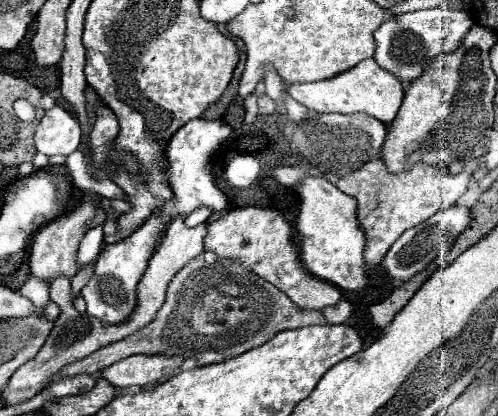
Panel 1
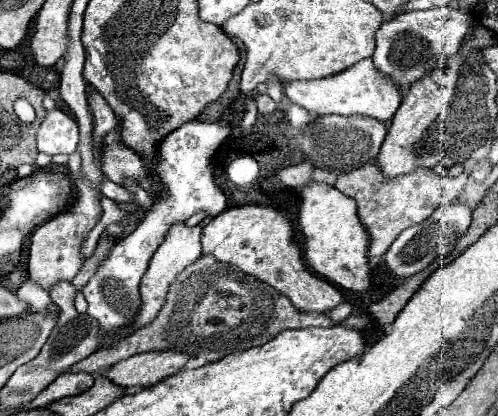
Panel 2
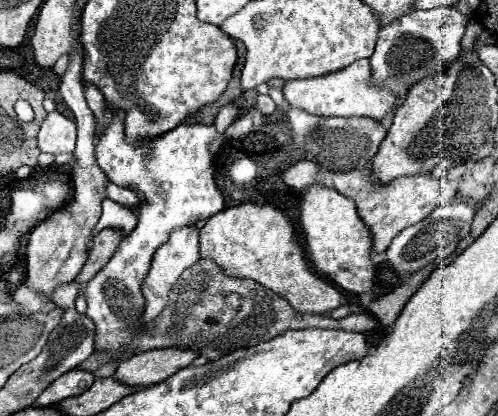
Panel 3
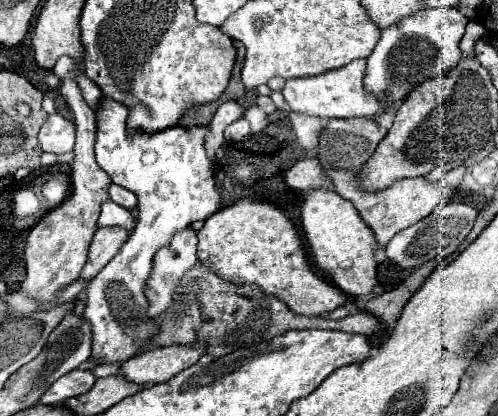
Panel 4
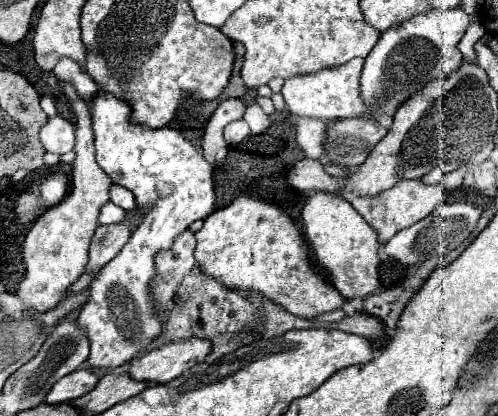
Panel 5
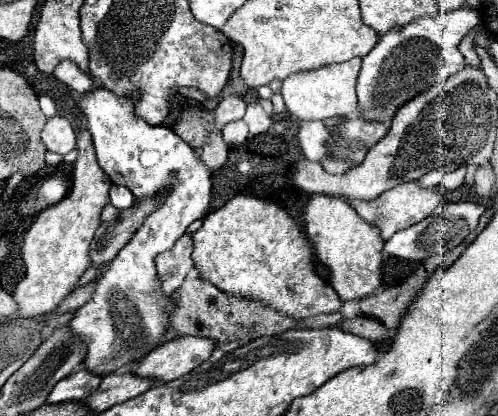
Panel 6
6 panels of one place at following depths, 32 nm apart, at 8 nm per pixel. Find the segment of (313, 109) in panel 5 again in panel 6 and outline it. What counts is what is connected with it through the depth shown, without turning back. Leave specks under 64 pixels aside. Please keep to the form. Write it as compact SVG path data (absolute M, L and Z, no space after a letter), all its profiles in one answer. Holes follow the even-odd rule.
M352 58L342 64L332 64L328 68L320 68L316 72L298 72L284 80L282 96L286 108L292 116L300 120L326 120L334 116L358 116L358 96L356 96L356 80L362 66L362 58Z

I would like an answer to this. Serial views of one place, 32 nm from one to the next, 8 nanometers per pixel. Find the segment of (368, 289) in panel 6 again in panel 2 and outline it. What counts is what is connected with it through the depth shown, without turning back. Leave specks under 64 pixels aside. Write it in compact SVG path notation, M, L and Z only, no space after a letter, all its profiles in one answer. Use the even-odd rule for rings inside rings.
M310 180L302 192L302 206L298 216L298 228L304 236L304 260L306 266L326 278L328 282L352 290L364 292L370 286L370 264L366 258L368 250L368 232L358 220L356 202L336 190L334 186L318 180Z

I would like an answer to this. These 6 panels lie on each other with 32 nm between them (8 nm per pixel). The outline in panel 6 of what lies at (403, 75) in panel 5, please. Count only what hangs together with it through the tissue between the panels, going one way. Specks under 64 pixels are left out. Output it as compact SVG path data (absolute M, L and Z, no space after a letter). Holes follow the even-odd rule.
M458 8L450 12L438 12L436 16L416 18L410 24L392 28L380 36L378 44L362 60L362 70L358 76L360 116L366 120L388 122L396 110L418 92L460 72L464 68L464 60L458 44L470 28L478 26L478 22L482 22L478 10Z

